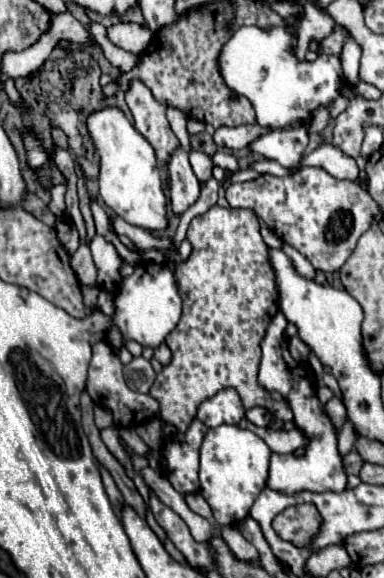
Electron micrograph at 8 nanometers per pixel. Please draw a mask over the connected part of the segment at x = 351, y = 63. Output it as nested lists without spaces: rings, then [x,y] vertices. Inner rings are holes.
[[[348,38],[348,44],[342,52],[342,72],[344,76],[358,76],[358,64],[360,64],[360,46]]]

